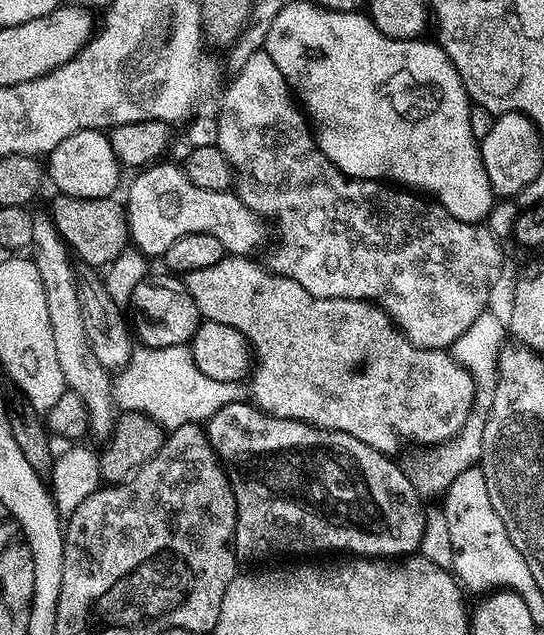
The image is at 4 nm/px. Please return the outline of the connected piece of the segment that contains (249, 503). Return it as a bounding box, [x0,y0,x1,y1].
[205,403,427,561]

